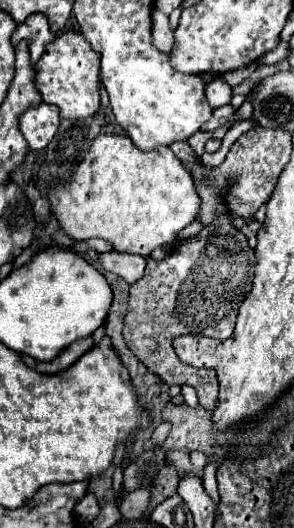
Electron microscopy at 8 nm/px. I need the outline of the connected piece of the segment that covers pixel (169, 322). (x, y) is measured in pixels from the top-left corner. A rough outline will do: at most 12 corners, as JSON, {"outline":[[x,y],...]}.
{"outline":[[227,215],[147,259],[129,349],[213,411],[213,369],[181,363],[185,333],[225,341],[257,257]]}

